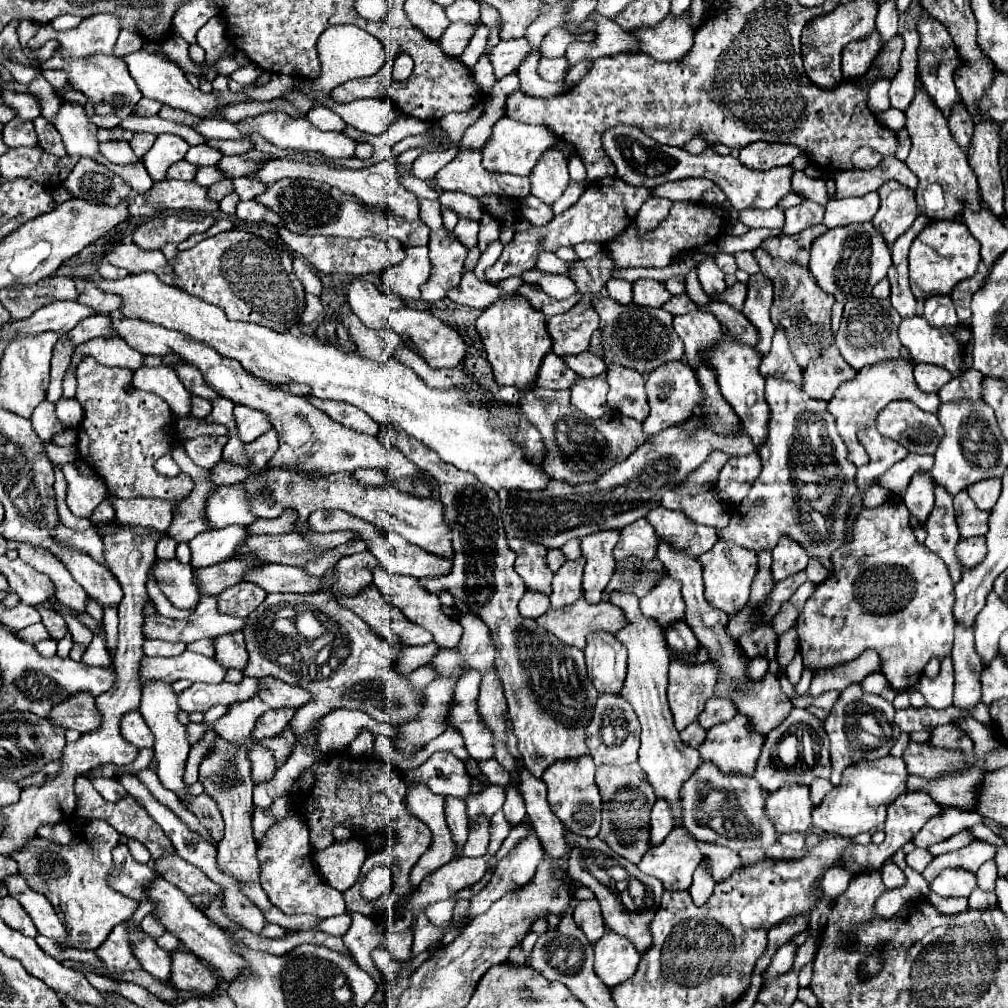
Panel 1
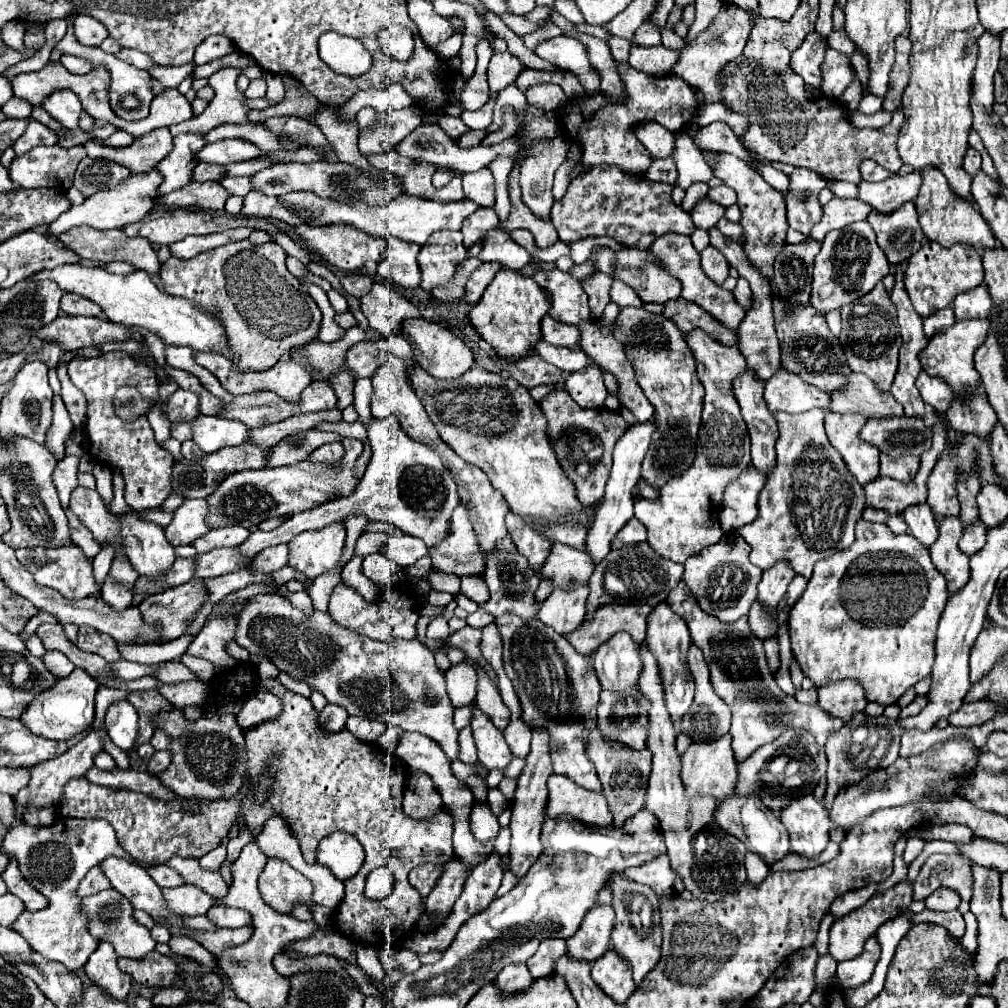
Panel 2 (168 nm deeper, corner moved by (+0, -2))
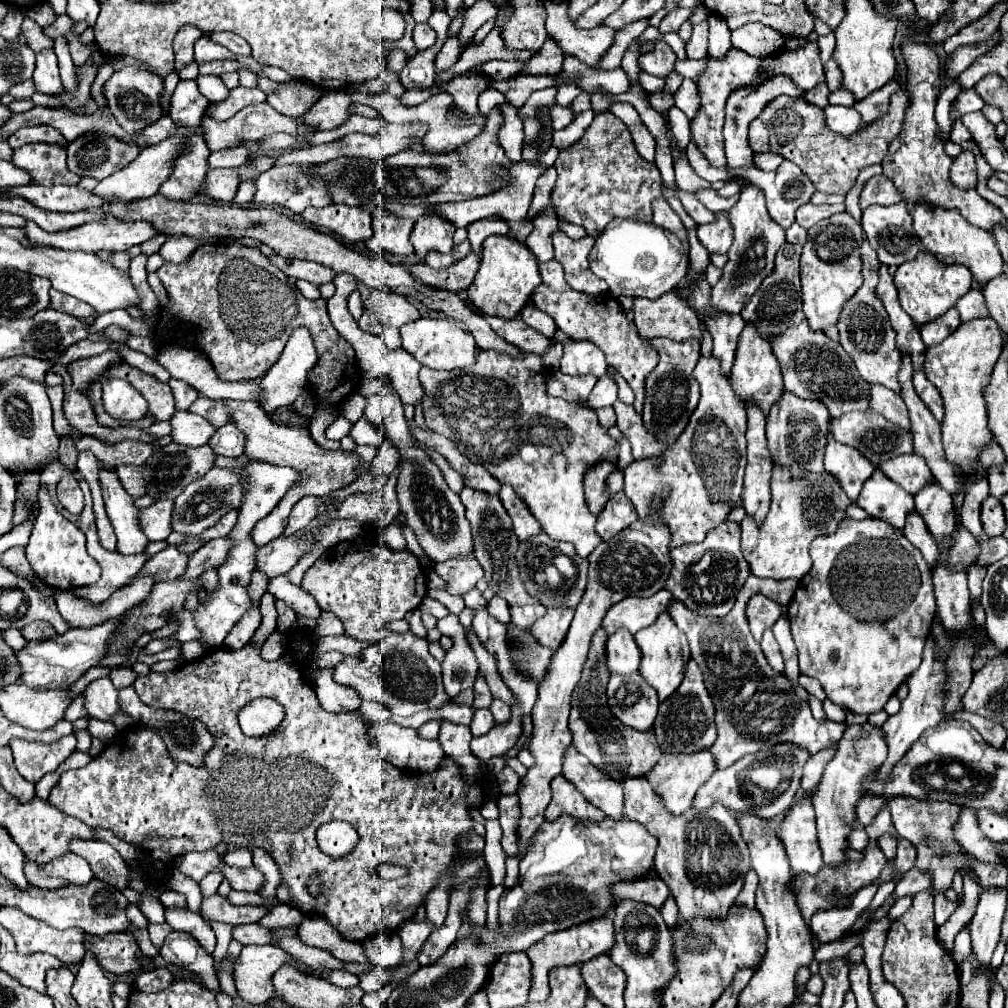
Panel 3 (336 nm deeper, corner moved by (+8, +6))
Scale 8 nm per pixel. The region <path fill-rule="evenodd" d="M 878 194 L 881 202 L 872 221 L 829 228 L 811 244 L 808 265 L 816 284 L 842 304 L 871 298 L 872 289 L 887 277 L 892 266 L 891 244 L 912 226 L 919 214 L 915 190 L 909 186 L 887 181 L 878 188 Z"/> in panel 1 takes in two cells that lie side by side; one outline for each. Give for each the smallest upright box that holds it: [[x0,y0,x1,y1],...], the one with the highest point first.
[[872,181,918,246],[809,221,892,304]]

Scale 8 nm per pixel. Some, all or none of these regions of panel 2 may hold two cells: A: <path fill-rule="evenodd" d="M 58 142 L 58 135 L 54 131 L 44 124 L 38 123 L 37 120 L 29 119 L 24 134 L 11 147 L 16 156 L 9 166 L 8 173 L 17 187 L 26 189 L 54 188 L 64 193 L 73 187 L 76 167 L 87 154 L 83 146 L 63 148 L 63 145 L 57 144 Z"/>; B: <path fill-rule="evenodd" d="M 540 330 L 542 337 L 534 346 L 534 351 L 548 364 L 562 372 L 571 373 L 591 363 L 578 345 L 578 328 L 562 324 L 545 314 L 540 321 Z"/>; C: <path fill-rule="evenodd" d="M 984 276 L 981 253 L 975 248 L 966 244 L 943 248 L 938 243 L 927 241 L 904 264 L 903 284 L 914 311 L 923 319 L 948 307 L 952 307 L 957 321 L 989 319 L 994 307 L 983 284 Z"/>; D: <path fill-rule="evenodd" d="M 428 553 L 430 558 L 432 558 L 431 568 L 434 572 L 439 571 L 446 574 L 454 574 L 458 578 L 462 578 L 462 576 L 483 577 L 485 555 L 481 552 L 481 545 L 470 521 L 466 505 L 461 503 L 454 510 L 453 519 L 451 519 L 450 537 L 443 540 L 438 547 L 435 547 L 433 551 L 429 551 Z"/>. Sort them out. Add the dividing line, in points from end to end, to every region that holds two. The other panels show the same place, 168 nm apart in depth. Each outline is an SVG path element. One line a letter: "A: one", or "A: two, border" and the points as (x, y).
A: two, border (56, 143), (37, 145), (16, 156)
B: two, border (540, 339), (554, 345), (578, 347)
C: two, border (982, 284), (977, 285), (972, 290), (959, 294), (953, 300), (951, 306)
D: one

